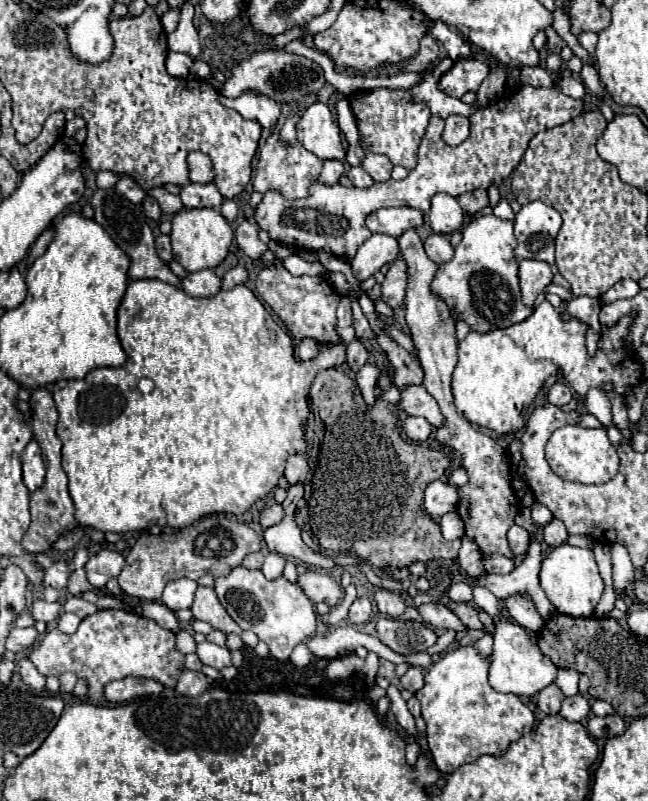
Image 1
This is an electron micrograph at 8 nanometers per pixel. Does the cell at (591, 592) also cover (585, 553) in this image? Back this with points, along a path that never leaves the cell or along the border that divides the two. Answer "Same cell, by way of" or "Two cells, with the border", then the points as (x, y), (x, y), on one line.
Same cell, by way of (579, 573)

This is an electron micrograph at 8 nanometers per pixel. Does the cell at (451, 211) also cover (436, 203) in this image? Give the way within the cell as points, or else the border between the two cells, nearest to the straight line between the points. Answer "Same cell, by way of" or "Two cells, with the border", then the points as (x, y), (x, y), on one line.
Same cell, by way of (444, 209)

